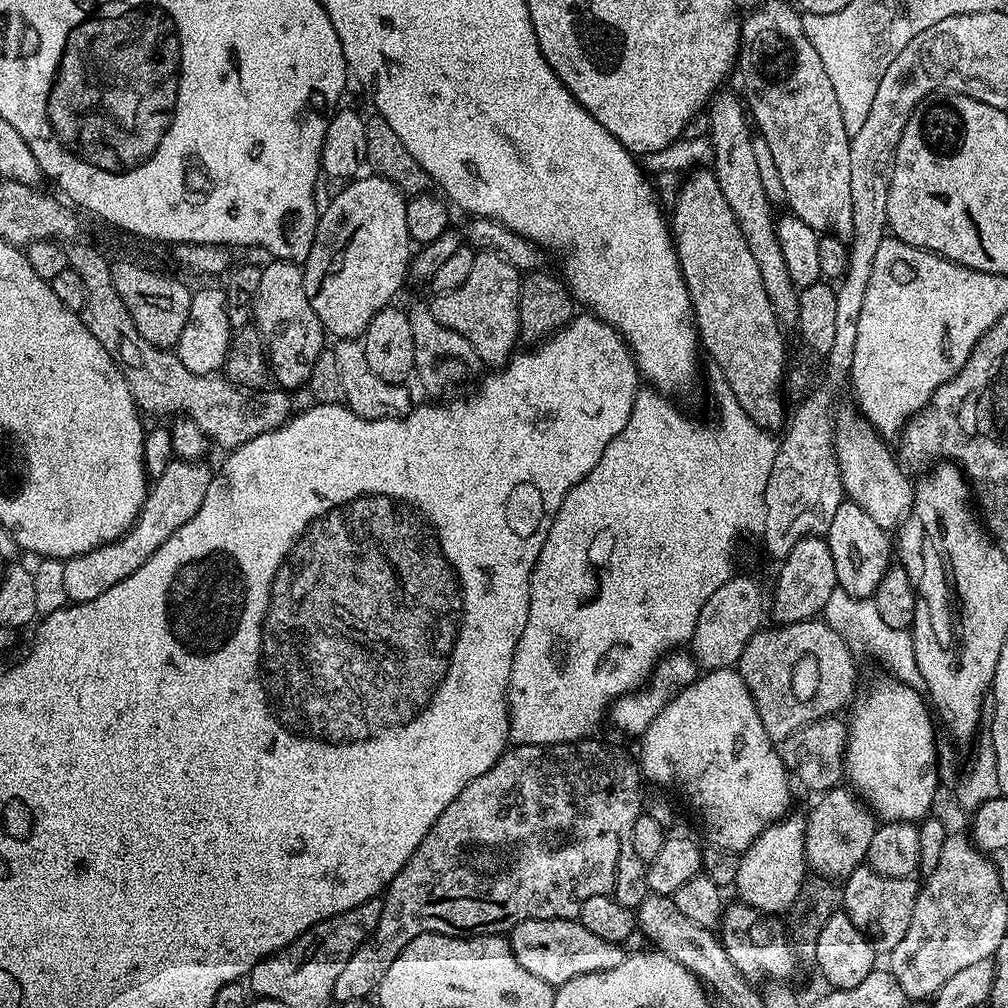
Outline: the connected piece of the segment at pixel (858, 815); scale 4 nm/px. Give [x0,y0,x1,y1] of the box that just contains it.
[804,786,878,882]

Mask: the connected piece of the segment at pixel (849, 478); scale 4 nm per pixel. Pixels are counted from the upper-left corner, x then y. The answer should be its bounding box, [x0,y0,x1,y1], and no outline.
[832,412,913,529]

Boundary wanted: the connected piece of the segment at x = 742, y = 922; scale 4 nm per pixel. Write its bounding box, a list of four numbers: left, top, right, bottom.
[718,902,797,982]

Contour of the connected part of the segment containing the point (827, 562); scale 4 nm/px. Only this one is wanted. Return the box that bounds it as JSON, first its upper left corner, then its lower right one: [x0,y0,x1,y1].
[770,534,837,625]

